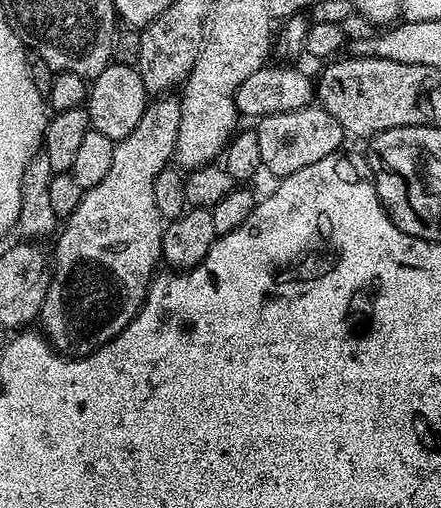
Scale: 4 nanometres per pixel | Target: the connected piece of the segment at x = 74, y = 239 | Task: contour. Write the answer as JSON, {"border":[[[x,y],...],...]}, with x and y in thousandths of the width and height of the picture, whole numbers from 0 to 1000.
{"border":[[[361,189],[349,197],[336,199],[320,236],[311,236],[311,252],[302,252],[302,260],[293,260],[293,268],[283,268],[274,278],[261,281],[256,323],[249,327],[238,354],[229,354],[229,362],[220,362],[211,370],[190,374],[184,402],[175,402],[175,409],[166,419],[150,423],[147,435],[132,455],[129,467],[134,465],[134,470],[125,476],[125,500],[120,492],[116,557],[102,575],[102,591],[93,598],[93,614],[84,634],[86,640],[98,640],[93,656],[107,667],[116,687],[136,699],[156,705],[184,705],[190,697],[209,697],[213,689],[227,689],[243,673],[261,667],[297,636],[306,616],[324,602],[324,587],[333,581],[338,549],[356,531],[351,514],[358,518],[370,498],[370,447],[374,433],[356,417],[356,402],[347,402],[347,354],[356,354],[361,341],[390,317],[397,285],[401,283],[401,252],[410,252],[410,205],[406,203],[406,193],[397,189],[392,193],[379,191],[388,189]]]}

